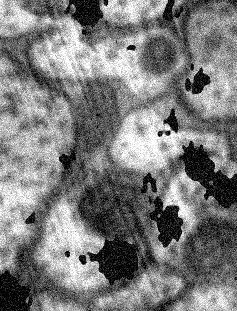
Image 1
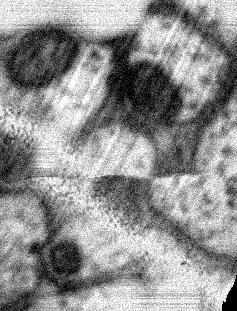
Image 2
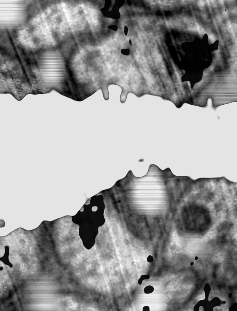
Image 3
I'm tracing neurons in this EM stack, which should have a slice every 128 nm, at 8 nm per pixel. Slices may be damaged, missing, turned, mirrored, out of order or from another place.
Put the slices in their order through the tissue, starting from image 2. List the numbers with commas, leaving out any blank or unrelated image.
2, 1, 3

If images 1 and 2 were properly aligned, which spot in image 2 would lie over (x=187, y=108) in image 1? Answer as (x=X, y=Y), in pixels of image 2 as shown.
(x=37, y=204)

